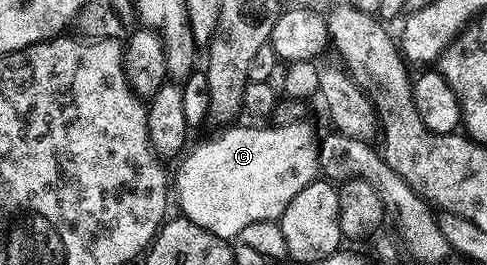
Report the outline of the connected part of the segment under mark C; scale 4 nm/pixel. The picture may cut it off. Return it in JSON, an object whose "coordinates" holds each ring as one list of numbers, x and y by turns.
{"coordinates":[[234,123,229,127,219,128,217,132,215,132,218,133,215,137,206,137,199,145,191,144,189,148,185,150,181,160,177,162,177,164,179,163,178,178,175,176,172,181,173,188,176,190,176,201,178,197,178,205,182,208,179,209,181,216,186,217,192,223,196,223,200,227,204,227,212,235,216,235,223,239,233,239,237,237,240,231,244,231,244,227,248,227,252,223,278,221,282,216,282,212,288,207,288,203,292,203,292,199,296,199,296,195,300,195,300,191,304,191,304,187,308,187,308,183,312,183,320,173,316,141,313,141,313,139,310,138,309,133,304,130,304,127,292,125,284,126,282,128,269,127,270,129,257,129,254,125,242,124,243,123]]}

